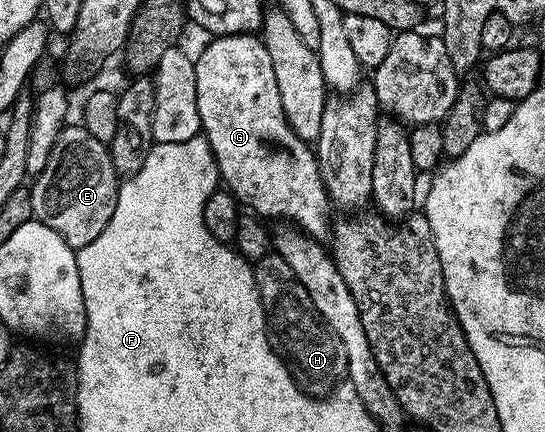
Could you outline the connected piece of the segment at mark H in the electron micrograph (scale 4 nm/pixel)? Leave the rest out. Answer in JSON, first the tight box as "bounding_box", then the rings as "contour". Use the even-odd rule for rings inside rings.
{"bounding_box":[254,252,348,394],"contour":[[[270,252],[255,263],[254,269],[272,349],[283,360],[292,373],[292,379],[305,394],[331,394],[341,385],[348,372],[346,348],[342,348],[342,340],[338,340],[336,333],[320,321],[306,288],[298,280],[298,276],[294,276],[294,268],[290,268],[290,264],[286,264],[280,254]]]}

